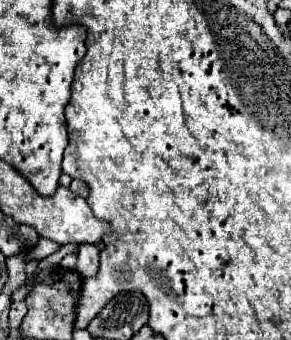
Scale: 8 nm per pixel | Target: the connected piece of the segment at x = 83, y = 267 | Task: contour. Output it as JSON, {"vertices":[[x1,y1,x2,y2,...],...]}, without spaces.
{"vertices":[[79,245,79,261,77,271,83,277,95,275,99,269,99,249,95,245]]}

